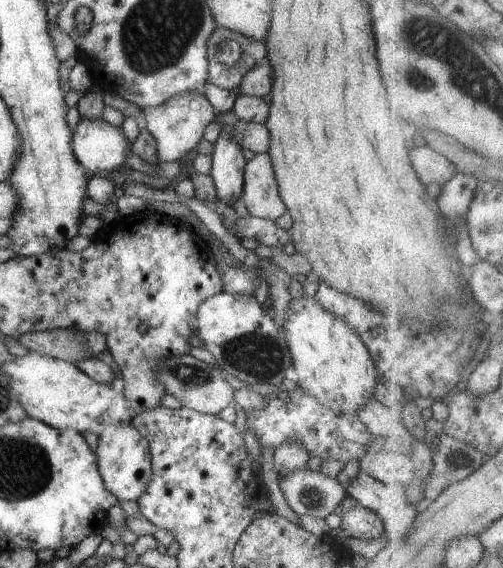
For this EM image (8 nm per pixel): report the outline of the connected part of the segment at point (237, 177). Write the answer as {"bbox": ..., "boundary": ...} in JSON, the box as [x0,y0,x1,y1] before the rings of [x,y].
{"bbox":[209,111,247,205],"boundary":[[[232,111],[217,114],[215,118],[222,123],[222,132],[210,155],[212,166],[209,175],[213,179],[217,199],[233,205],[235,201],[242,199],[244,167],[247,163],[242,148],[232,139],[232,127],[239,119]]]}

